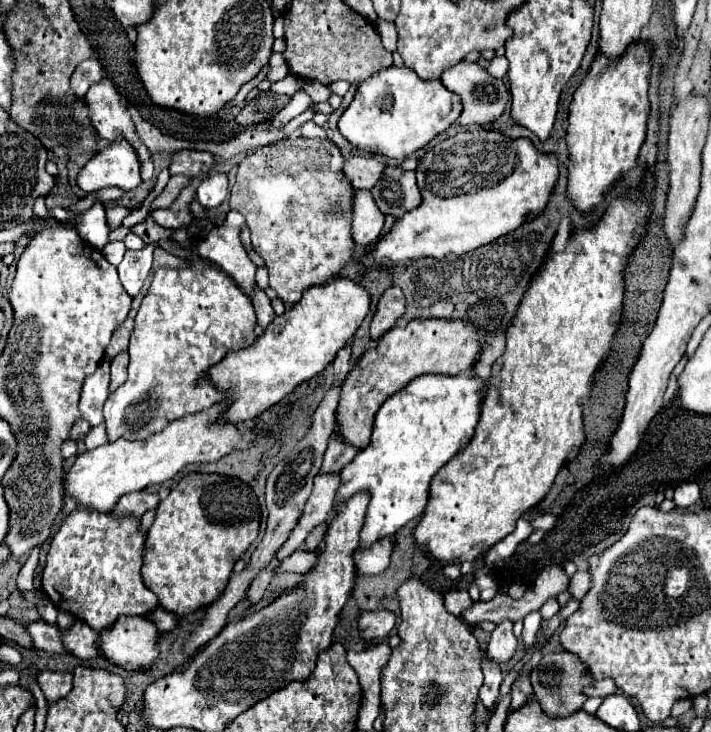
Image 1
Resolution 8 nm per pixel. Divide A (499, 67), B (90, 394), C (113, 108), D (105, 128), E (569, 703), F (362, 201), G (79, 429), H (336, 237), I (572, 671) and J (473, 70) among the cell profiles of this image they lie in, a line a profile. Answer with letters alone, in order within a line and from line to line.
A
B
C D
E I
F
G
H
J

